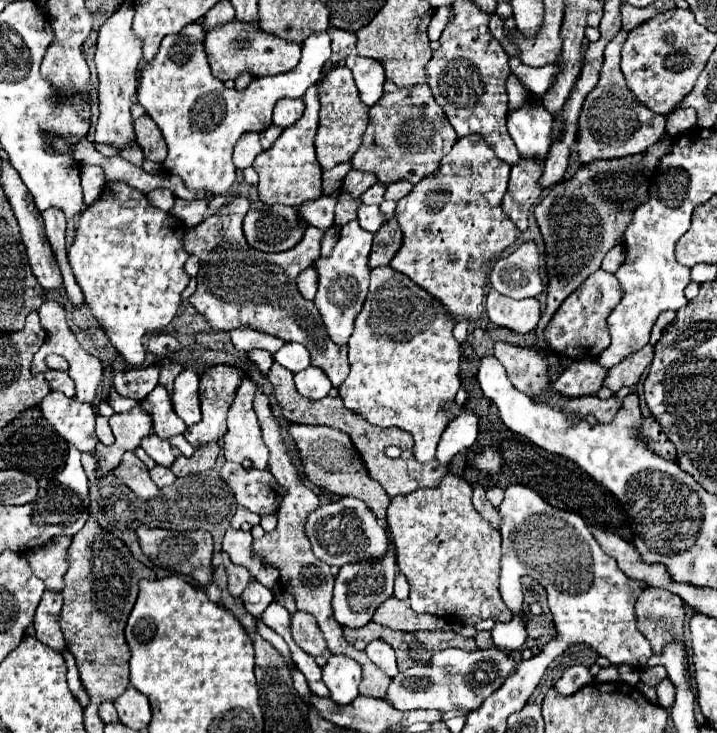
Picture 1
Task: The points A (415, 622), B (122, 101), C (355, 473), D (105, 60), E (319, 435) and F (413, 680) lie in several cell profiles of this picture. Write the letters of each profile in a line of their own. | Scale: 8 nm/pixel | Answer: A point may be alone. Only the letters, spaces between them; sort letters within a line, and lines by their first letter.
A
B D
C E
F

